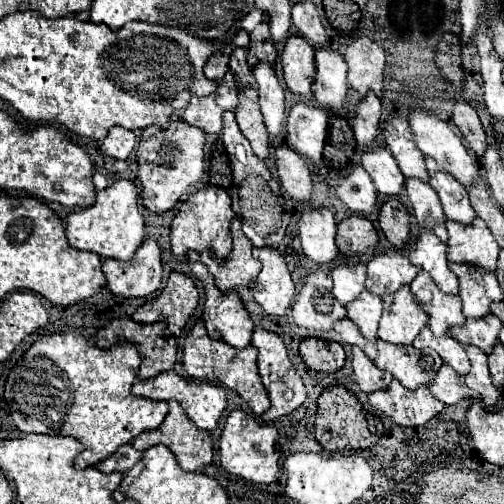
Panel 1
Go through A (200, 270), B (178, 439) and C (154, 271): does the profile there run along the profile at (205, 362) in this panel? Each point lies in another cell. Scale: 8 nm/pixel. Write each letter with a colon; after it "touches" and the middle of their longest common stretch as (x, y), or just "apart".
A: touches (220, 340)
B: apart
C: apart

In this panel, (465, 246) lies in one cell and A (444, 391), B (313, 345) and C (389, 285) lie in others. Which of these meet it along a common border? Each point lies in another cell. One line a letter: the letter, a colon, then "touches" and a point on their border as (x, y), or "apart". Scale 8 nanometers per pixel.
A: apart
B: apart
C: apart

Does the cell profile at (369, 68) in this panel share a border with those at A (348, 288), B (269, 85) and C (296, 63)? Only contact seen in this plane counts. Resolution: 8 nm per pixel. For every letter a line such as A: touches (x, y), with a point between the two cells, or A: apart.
A: apart
B: apart
C: apart

